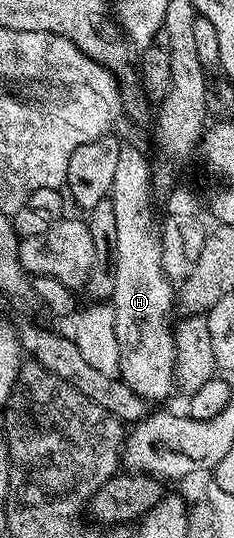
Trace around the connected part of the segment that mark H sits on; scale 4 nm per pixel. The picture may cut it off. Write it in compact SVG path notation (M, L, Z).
M129 144L123 145L120 152L120 160L116 163L116 177L112 180L112 188L110 189L109 200L112 209L116 215L116 288L114 289L114 297L112 305L116 312L116 340L120 343L120 377L124 384L128 384L128 388L132 388L132 392L136 392L136 396L140 396L148 404L154 402L162 402L171 393L175 393L174 385L174 365L176 364L176 352L174 351L174 326L170 322L170 313L176 310L176 286L166 277L164 272L164 264L162 263L162 227L159 218L156 218L154 212L154 197L156 191L152 181L152 162L146 159L140 151Z

